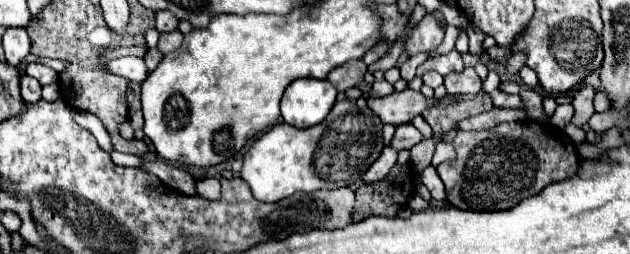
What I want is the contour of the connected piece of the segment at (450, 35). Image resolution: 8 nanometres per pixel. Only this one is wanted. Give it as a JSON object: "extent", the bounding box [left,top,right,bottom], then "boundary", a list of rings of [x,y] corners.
{"extent":[429,25,459,57],"boundary":[[[449,25],[447,31],[445,31],[445,39],[443,39],[443,43],[441,43],[437,49],[433,49],[433,51],[429,53],[429,57],[437,57],[437,55],[443,55],[443,53],[449,53],[449,51],[455,47],[457,33],[459,33],[457,27],[455,27],[455,25]]]}

